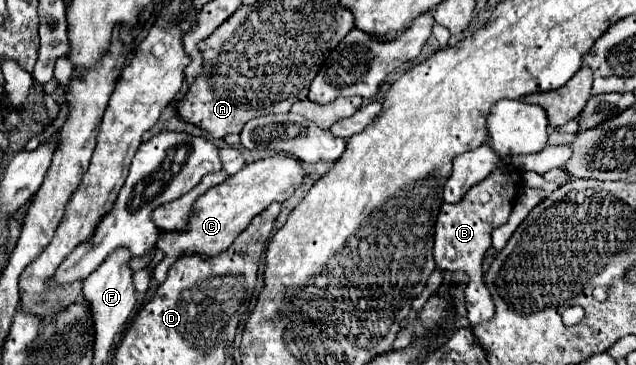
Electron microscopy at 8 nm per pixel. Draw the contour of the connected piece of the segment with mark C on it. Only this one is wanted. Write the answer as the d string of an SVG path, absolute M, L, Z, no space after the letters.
M277 155L255 163L247 163L239 173L231 175L225 183L209 189L201 199L197 199L187 231L159 235L157 249L165 253L165 259L159 262L159 265L155 265L153 279L157 283L163 283L167 277L167 269L173 265L173 261L181 257L181 251L189 251L189 255L191 253L217 255L219 251L225 251L237 237L237 233L243 231L255 215L265 211L275 201L283 203L285 199L289 199L301 185L301 181L303 181L303 167L297 159L289 155Z

